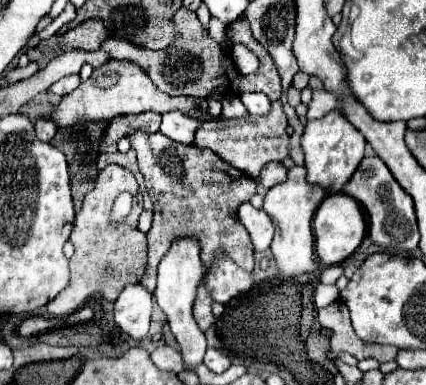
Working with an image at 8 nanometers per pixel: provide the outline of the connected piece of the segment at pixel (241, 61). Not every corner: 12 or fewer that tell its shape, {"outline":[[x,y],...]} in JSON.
{"outline":[[245,45],[232,49],[233,62],[241,74],[258,69],[258,58]]}

